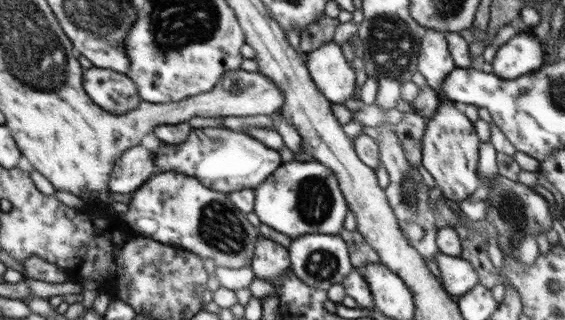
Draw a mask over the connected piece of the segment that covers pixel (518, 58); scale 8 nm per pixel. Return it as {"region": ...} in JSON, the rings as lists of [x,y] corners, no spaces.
{"region":[[[533,32],[518,33],[497,50],[491,64],[492,73],[510,80],[536,72],[549,54],[543,51],[543,47]]]}

